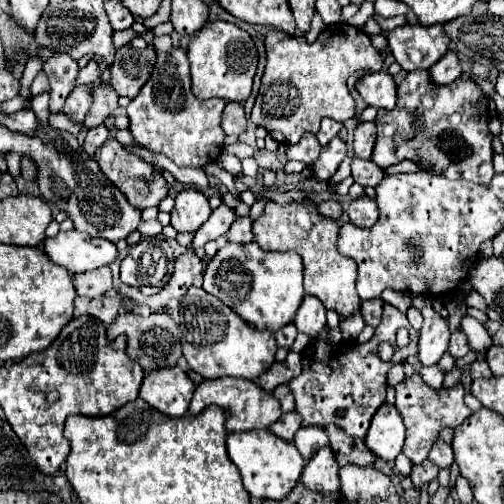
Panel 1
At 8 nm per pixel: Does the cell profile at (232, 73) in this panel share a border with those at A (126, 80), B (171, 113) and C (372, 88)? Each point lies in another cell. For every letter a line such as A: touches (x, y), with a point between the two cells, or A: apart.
A: apart
B: touches (190, 83)
C: apart

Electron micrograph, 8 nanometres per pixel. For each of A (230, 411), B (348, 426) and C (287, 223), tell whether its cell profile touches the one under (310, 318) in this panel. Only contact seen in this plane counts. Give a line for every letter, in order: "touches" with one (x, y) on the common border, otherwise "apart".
A: apart
B: touches (319, 334)
C: touches (317, 299)

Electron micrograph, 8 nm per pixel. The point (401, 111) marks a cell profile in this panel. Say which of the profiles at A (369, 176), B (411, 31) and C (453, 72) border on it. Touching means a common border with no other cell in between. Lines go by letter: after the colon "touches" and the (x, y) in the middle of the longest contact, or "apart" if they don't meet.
A: touches (376, 165)
B: touches (417, 69)
C: touches (444, 83)

